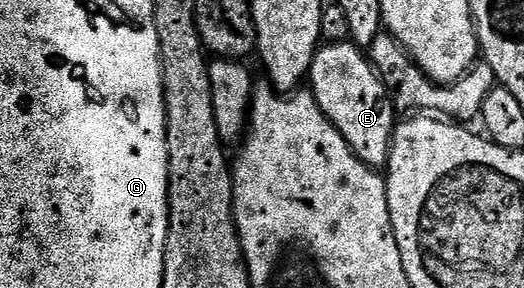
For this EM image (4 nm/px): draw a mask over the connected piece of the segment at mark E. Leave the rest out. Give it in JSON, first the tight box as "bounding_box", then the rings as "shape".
{"bounding_box":[306,41,398,168],"shape":[[[351,41],[321,46],[306,79],[307,82],[312,82],[310,90],[322,113],[326,113],[338,133],[346,137],[352,152],[370,168],[387,168],[398,115],[380,74],[372,68],[367,54]]]}

